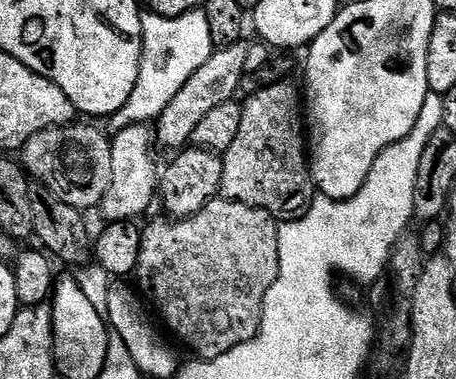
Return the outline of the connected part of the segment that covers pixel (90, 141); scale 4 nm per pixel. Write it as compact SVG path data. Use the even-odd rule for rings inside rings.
M77 123L57 124L35 134L25 143L23 164L34 181L45 183L63 202L82 210L96 209L113 187L113 146L110 137L93 125L96 123Z

